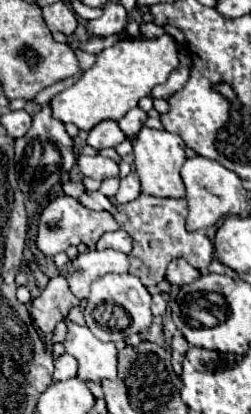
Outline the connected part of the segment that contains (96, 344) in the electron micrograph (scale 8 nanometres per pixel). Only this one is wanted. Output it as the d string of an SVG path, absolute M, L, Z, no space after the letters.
M75 322L67 324L67 338L63 342L67 354L79 362L79 378L101 382L117 376L117 348L113 342L97 340L87 326Z

